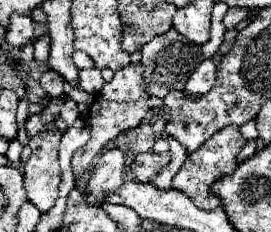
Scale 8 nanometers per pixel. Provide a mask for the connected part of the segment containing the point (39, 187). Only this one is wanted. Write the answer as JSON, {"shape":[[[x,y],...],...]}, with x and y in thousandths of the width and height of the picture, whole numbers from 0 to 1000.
{"shape":[[[177,530],[170,556],[103,616],[118,668],[89,720],[89,815],[103,823],[103,866],[118,866],[155,918],[192,901],[214,858],[221,591],[221,556],[199,547],[199,530]]]}

